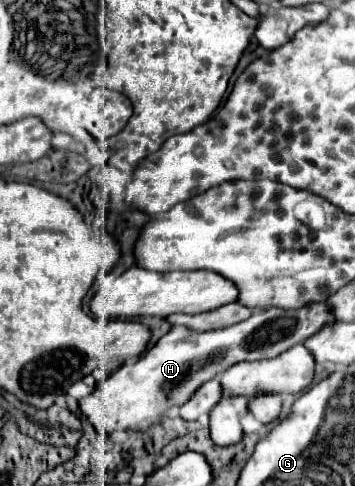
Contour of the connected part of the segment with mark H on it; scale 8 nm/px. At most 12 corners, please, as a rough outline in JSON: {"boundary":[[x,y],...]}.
{"boundary":[[326,303],[172,327],[78,401],[102,435],[142,431],[202,383],[304,343]]}

